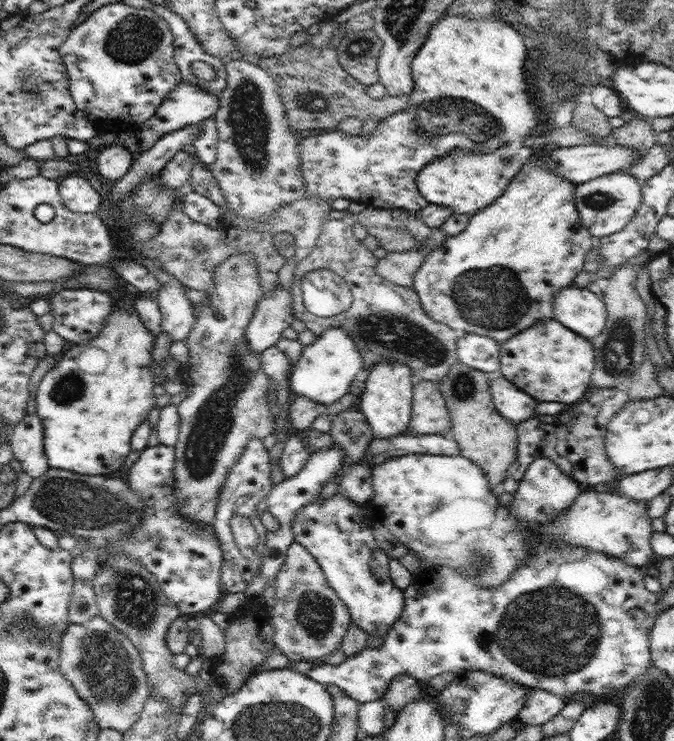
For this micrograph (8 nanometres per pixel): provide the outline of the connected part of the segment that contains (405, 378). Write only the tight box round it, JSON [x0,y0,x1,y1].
[358,361,414,438]

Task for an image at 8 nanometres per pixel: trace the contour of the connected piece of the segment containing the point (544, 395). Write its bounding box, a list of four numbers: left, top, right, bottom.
[499,318,594,406]

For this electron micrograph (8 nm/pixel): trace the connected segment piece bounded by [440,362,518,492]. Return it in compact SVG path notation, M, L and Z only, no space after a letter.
M458 362L450 368L440 383L460 455L478 464L488 478L492 492L499 491L500 485L508 476L508 467L517 457L518 431L516 425L504 418L495 408L490 394L489 374Z

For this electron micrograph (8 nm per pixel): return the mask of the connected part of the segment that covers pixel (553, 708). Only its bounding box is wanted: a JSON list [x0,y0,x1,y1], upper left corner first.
[517,688,566,725]

